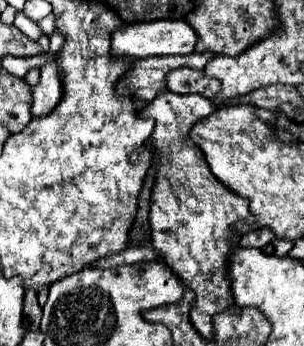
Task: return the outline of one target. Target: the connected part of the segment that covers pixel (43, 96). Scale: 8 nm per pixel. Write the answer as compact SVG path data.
M47 63L41 69L41 81L37 83L37 87L33 89L33 101L31 101L31 115L37 117L45 117L53 111L53 107L59 103L61 99L61 79L59 79L59 69L53 63Z

